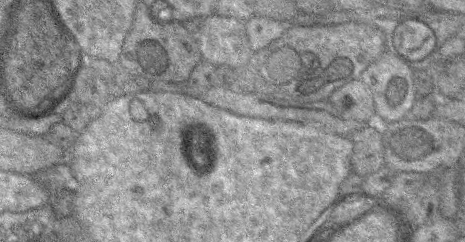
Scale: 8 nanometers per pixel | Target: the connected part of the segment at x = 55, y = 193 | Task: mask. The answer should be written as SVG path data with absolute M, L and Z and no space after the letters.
M61 162L52 167L37 172L34 175L27 175L27 176L32 176L33 178L35 178L35 180L48 192L49 195L48 205L54 211L56 217L67 218L73 214L73 202L75 192L78 189L78 182L74 177L68 163Z

